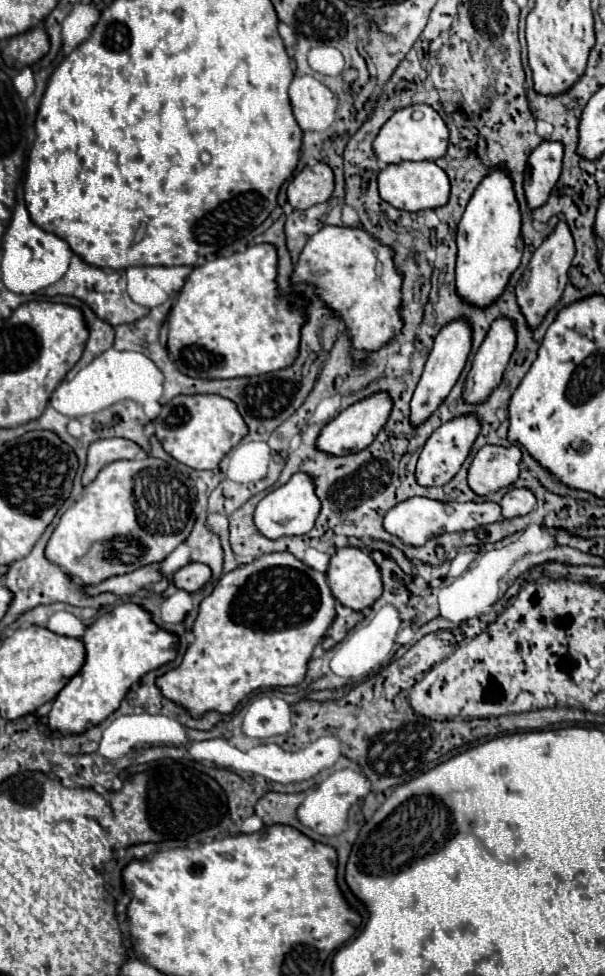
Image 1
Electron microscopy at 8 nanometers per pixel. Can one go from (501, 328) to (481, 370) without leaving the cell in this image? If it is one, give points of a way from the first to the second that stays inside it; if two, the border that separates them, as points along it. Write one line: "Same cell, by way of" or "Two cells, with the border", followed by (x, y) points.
Same cell, by way of (480, 368)

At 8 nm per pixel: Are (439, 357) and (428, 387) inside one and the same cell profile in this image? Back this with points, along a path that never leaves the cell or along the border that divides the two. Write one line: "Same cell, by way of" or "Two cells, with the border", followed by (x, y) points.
Same cell, by way of (432, 383)

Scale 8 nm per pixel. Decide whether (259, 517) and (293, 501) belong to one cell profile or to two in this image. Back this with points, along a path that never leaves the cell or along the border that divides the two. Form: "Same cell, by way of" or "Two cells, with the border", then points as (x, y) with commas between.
Same cell, by way of (275, 508)

